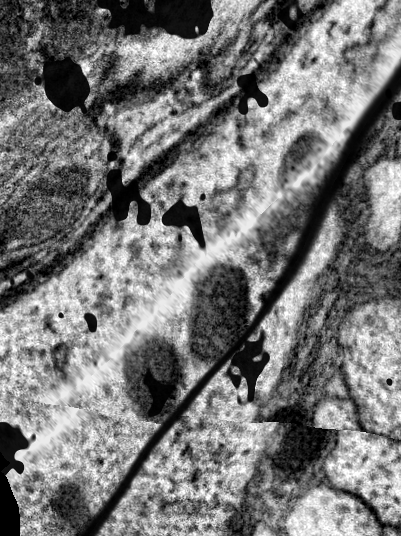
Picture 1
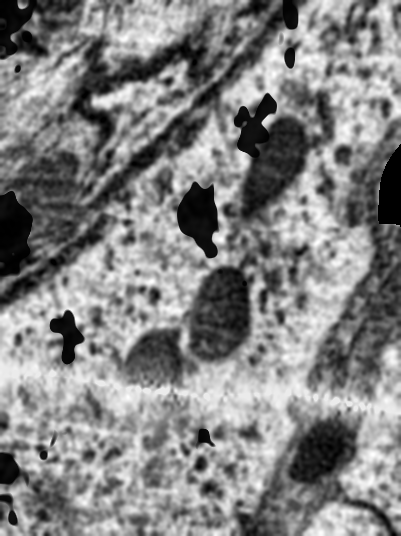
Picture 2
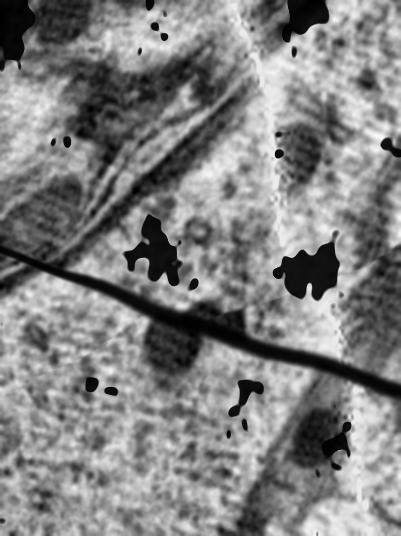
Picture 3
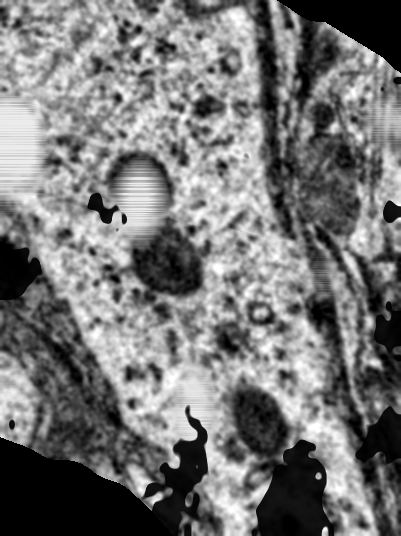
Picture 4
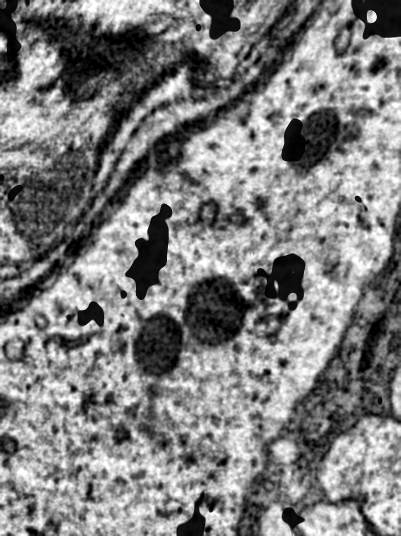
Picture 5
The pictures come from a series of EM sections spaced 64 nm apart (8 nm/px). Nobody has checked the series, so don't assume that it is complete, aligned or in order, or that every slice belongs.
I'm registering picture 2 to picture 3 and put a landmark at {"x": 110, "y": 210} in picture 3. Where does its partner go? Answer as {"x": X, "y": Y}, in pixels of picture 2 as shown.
{"x": 108, "y": 182}

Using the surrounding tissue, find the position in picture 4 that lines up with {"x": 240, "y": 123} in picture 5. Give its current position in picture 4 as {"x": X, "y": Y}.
{"x": 325, "y": 382}

